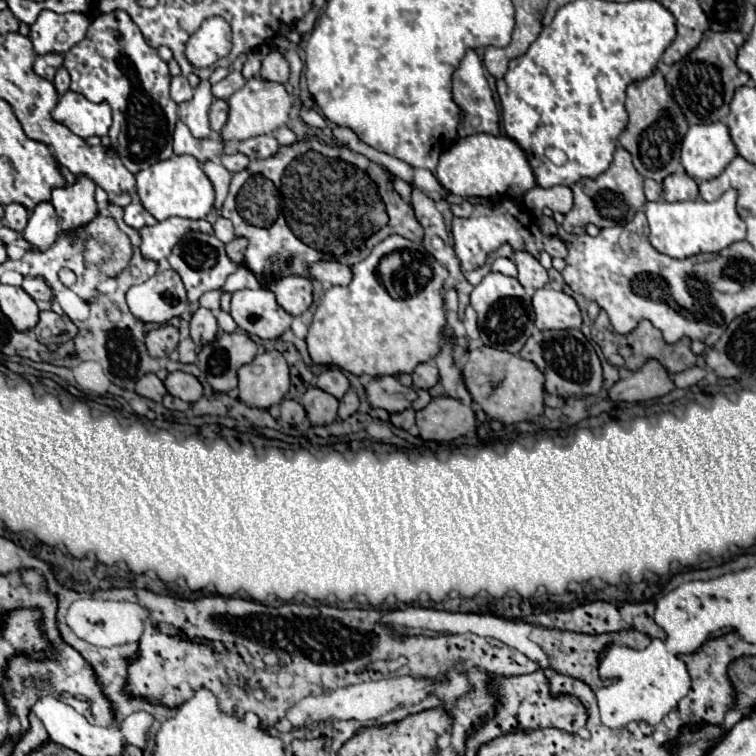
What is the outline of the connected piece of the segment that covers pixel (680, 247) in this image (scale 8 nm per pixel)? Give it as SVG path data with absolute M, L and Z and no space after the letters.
M736 190L724 192L716 202L704 202L698 198L696 202L646 202L644 214L650 224L648 240L656 252L666 254L670 258L690 258L696 254L714 254L730 244L746 238L746 224L736 214Z

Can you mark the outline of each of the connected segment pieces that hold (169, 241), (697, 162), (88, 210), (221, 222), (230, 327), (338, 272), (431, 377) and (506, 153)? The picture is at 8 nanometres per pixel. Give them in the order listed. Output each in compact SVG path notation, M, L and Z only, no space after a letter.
M166 218L154 226L144 226L140 230L140 254L144 260L154 260L161 269L168 269L168 254L172 246L188 230L204 230L212 234L212 226L206 220L186 220L186 218Z
M724 122L690 126L682 140L682 166L698 182L712 180L736 158L736 146Z
M78 176L78 182L66 188L56 188L52 192L52 206L56 208L58 222L64 232L74 234L76 228L86 226L96 214L96 200L94 200L94 182Z
M218 218L216 224L214 224L214 236L218 240L222 240L224 244L232 242L234 240L234 228L232 228L232 222L228 222L228 218Z
M216 310L216 320L218 320L218 326L222 332L226 334L234 334L238 330L236 322L232 320L232 316L228 312L222 312L222 310Z
M336 260L330 262L316 262L310 266L312 276L316 276L324 284L338 284L338 286L348 286L352 282L352 268L348 264L340 264Z
M420 364L414 372L412 372L412 388L414 390L430 390L438 384L440 374L438 368L428 366L428 364Z
M472 134L468 138L458 138L450 150L440 156L436 178L440 180L442 188L448 194L462 196L462 198L506 198L506 196L524 196L528 190L536 186L536 178L524 152L516 142L506 136L492 136L492 134Z

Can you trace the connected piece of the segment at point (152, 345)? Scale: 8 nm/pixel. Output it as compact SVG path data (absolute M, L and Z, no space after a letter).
M162 326L158 330L152 330L146 334L146 346L152 358L170 356L178 346L178 330L172 326Z

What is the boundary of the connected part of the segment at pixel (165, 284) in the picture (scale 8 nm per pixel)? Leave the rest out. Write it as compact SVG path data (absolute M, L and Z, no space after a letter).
M160 270L148 282L132 286L126 302L140 322L154 324L166 324L188 310L184 284L174 270Z

